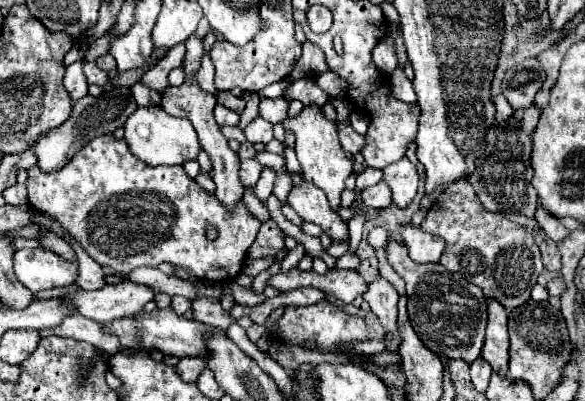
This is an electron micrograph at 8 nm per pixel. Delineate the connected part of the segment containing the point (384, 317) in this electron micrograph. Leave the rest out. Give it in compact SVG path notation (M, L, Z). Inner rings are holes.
M377 276L377 280L369 284L369 290L363 294L363 298L369 302L371 312L383 324L385 350L387 352L399 352L401 336L397 330L397 300L399 300L397 290L387 280Z

